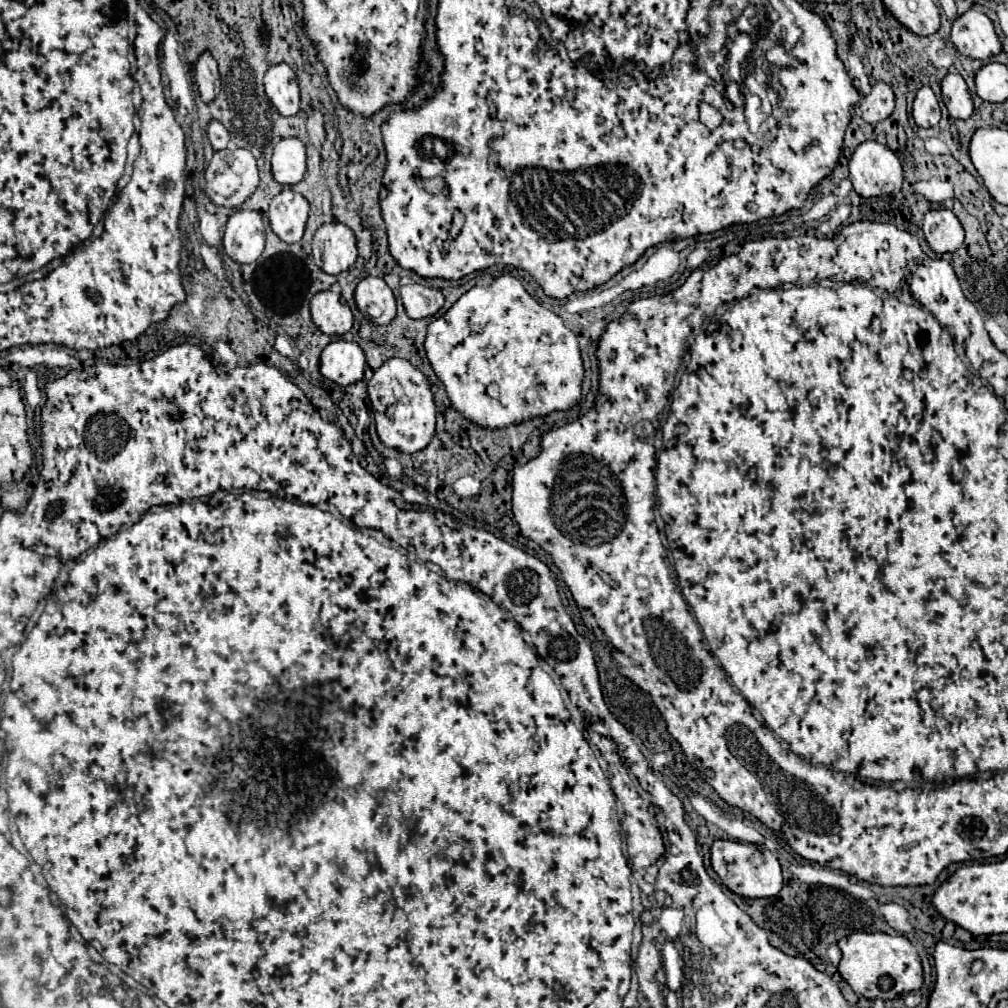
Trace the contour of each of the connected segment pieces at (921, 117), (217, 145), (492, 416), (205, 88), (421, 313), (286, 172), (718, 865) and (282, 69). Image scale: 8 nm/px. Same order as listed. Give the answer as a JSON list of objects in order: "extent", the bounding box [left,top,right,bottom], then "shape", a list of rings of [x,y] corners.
[{"extent":[912,86,940,128],"shape":[[[924,86],[918,90],[914,106],[912,106],[912,118],[914,118],[916,126],[920,126],[920,128],[928,128],[928,126],[938,124],[940,106],[938,106],[938,100],[936,100],[930,86]]]},{"extent":[208,120,230,150],"shape":[[[212,120],[208,124],[208,140],[210,140],[210,144],[212,144],[214,150],[224,150],[228,146],[230,136],[228,136],[226,128],[218,120]]]},{"extent":[424,274,584,430],"shape":[[[510,274],[498,276],[490,286],[474,286],[462,294],[448,312],[428,326],[424,348],[452,406],[456,406],[464,418],[478,426],[488,426],[488,430],[548,416],[556,410],[570,410],[578,404],[582,394],[584,366],[576,334],[558,314],[540,306],[524,290],[520,280]]]},{"extent":[194,52,220,104],"shape":[[[204,52],[200,60],[196,62],[194,70],[194,80],[198,84],[200,98],[210,104],[218,94],[220,94],[220,74],[218,74],[218,64],[212,58],[210,52]]]},{"extent":[400,284,444,320],"shape":[[[406,284],[400,288],[400,298],[406,308],[406,314],[414,320],[434,316],[444,306],[444,296],[440,290],[420,286],[420,284]]]},{"extent":[272,138,306,186],"shape":[[[284,138],[274,146],[272,176],[284,186],[298,184],[306,172],[306,148],[298,138]]]},{"extent":[710,840,782,898],"shape":[[[716,840],[710,848],[710,860],[722,884],[738,896],[772,898],[782,888],[782,870],[780,870],[778,856],[766,848],[758,848],[754,844],[742,844],[734,840]]]},{"extent":[264,64,300,116],"shape":[[[276,64],[268,68],[264,76],[264,90],[282,116],[294,116],[300,110],[298,80],[288,64]]]}]

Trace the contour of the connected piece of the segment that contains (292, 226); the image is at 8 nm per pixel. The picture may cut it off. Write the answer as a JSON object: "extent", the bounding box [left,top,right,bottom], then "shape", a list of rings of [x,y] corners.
{"extent":[268,188,310,244],"shape":[[[290,188],[282,190],[270,202],[268,218],[270,218],[272,232],[288,244],[298,242],[304,234],[304,226],[308,220],[308,208],[310,206],[302,194],[296,194]]]}

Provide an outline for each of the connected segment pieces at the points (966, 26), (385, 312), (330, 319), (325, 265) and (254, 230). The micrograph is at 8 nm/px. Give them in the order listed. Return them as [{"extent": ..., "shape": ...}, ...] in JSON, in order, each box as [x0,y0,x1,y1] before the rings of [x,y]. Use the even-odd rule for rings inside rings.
[{"extent":[952,10,1002,60],"shape":[[[966,10],[954,20],[952,42],[964,56],[980,60],[986,60],[1002,50],[992,20],[978,10]]]},{"extent":[354,278,396,324],"shape":[[[364,278],[354,292],[358,310],[374,324],[390,324],[396,316],[396,300],[382,278]]]},{"extent":[310,292,352,336],"shape":[[[320,292],[310,302],[312,322],[328,336],[342,336],[352,328],[352,312],[348,304],[336,292]]]},{"extent":[314,224,358,274],"shape":[[[324,224],[316,230],[314,242],[314,262],[326,274],[340,274],[354,266],[358,258],[356,236],[344,224]]]},{"extent":[224,210,266,264],"shape":[[[254,210],[234,212],[224,230],[224,250],[238,264],[254,262],[262,250],[266,236],[260,234],[262,216]]]}]

